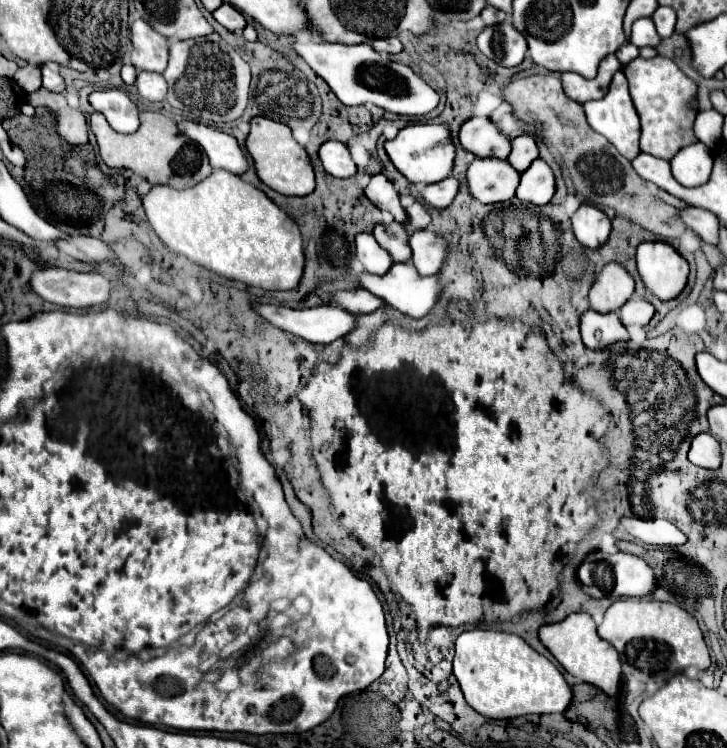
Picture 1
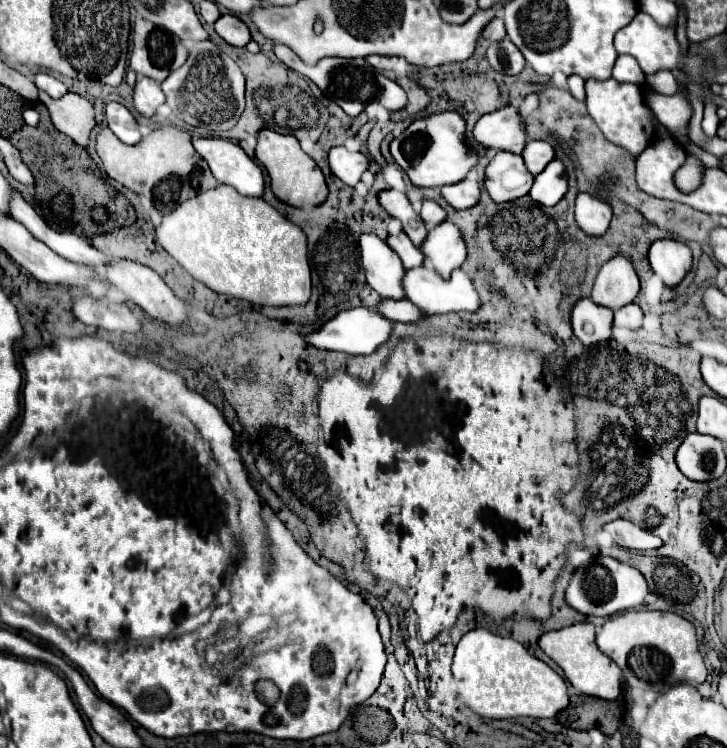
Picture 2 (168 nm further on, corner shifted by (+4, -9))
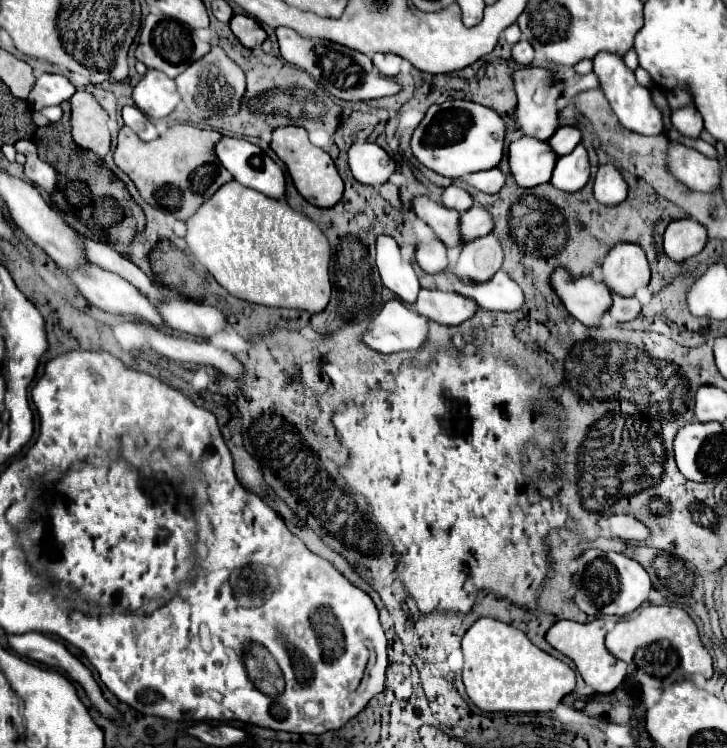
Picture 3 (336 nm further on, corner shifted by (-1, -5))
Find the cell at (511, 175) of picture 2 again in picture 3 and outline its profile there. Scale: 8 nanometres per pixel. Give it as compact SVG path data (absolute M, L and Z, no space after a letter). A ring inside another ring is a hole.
M524 135L510 143L508 159L516 183L520 187L536 187L550 181L558 155L552 151L548 141Z

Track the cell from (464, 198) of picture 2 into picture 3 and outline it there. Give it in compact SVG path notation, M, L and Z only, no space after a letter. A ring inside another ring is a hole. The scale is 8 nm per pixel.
M498 167L494 169L488 169L488 171L480 171L480 173L474 173L470 177L466 177L466 183L470 183L472 187L484 191L484 193L496 193L504 187L504 181L506 181L506 173L500 171Z

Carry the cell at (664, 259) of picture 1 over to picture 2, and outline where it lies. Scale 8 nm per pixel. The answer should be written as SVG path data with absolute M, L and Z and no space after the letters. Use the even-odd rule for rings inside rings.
M659 239L649 249L649 265L665 287L675 289L691 269L691 249L673 239Z

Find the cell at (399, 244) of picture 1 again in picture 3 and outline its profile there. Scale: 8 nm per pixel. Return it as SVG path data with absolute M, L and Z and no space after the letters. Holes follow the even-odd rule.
M442 241L436 243L418 243L416 245L416 263L426 273L442 273L448 269L448 247Z

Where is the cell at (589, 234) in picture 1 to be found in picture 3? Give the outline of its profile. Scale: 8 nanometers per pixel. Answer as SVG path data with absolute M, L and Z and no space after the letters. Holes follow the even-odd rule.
M606 163L598 169L596 183L594 183L594 197L602 205L616 205L622 203L622 199L628 193L628 183L624 181L622 173L616 165Z

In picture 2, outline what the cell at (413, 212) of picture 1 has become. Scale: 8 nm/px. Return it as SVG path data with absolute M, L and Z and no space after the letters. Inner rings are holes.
M425 201L419 215L421 215L423 223L427 223L427 229L433 229L445 221L445 211L435 201Z

